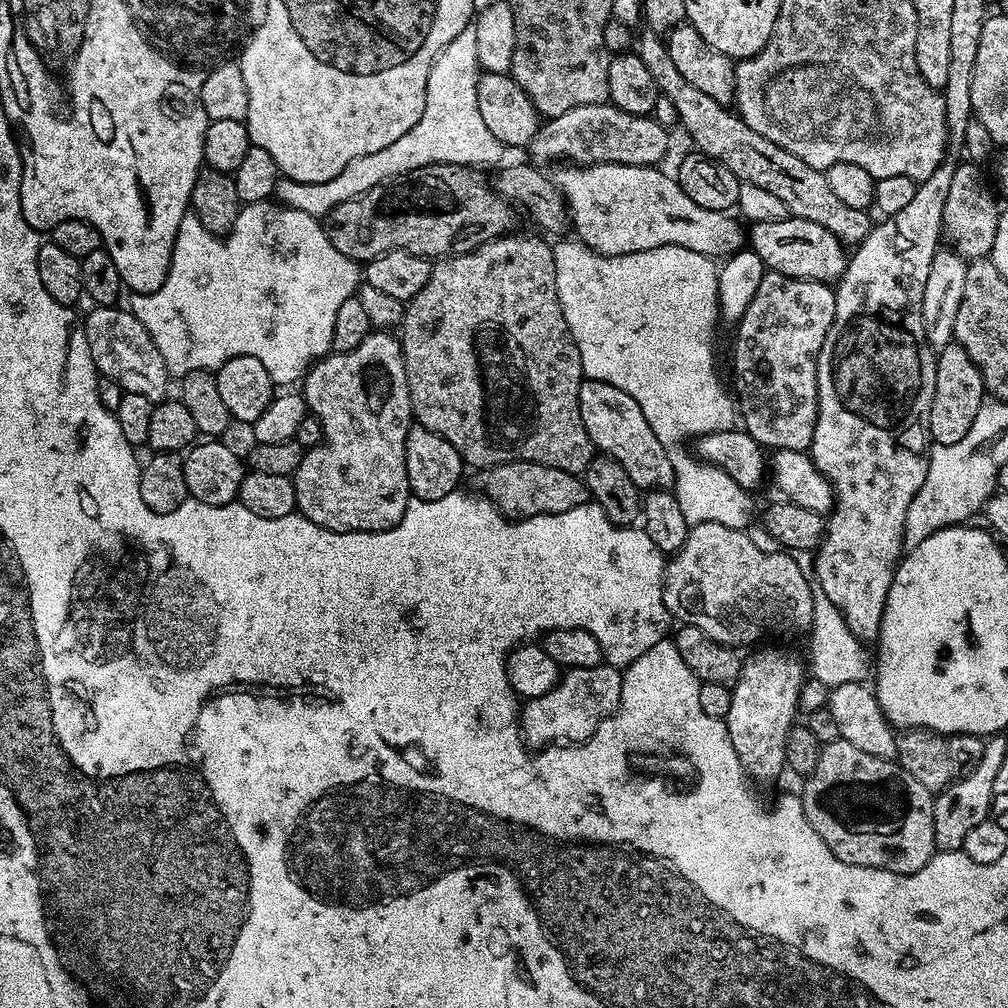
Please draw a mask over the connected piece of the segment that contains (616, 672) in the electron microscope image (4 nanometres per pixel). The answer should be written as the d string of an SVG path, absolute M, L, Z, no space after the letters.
M601 663L589 668L570 668L561 675L559 684L533 700L524 700L520 708L520 730L525 745L539 750L561 742L579 742L590 739L598 726L620 707L621 669Z

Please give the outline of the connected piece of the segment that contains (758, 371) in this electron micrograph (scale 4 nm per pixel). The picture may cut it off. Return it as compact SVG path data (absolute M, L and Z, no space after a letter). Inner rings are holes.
M765 271L762 282L758 282L758 290L754 290L754 298L750 298L750 306L746 306L746 314L742 314L742 318L735 325L736 328L736 341L732 344L732 376L736 379L736 392L734 388L734 396L738 401L738 416L742 421L743 431L748 433L750 438L754 438L754 442L758 442L761 448L765 450L794 450L795 452L808 452L812 447L812 439L814 438L814 426L816 425L816 419L818 418L818 378L816 377L816 359L820 353L820 347L822 342L826 342L826 334L830 330L830 326L834 322L834 314L836 313L836 293L825 281L822 280L803 280L802 278L794 278L793 276L787 276L781 272L769 272Z

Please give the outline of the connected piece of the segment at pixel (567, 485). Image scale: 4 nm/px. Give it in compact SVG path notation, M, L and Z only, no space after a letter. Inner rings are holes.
M511 460L477 471L475 475L476 484L481 488L477 489L495 504L499 512L509 518L566 514L566 510L574 510L590 500L588 487L577 473L558 470L538 462Z

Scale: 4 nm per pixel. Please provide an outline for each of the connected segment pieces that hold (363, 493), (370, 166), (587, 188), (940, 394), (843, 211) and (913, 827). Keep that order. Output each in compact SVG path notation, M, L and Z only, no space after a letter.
M373 330L368 333L366 338L362 338L362 342L358 342L358 346L354 350L332 352L327 356L320 357L304 374L302 395L304 401L308 403L309 413L320 417L322 439L318 446L305 451L298 470L291 475L294 494L296 495L296 512L306 517L310 522L335 532L385 532L388 528L394 527L402 518L410 499L408 479L406 478L406 434L414 423L410 390L406 382L404 351L400 349L399 339L391 331Z
M466 30L436 55L426 82L426 106L422 110L422 118L418 118L418 122L414 122L414 126L406 130L398 142L390 142L390 146L386 146L386 150L378 150L378 154L354 158L354 162L350 162L350 166L346 166L338 178L330 178L330 182L299 184L282 178L276 183L275 199L286 208L323 218L330 210L334 210L334 206L350 202L350 198L366 194L366 190L384 180L392 180L395 176L418 170L422 166L465 164L471 168L488 170L491 164L499 165L504 160L506 148L498 142L498 138L494 138L494 134L490 134L486 122L482 122L482 113L478 111L476 86L481 75L478 42L472 31Z
M600 163L581 166L568 164L561 168L564 169L554 174L554 181L567 203L571 227L580 243L594 249L598 254L621 256L642 250L654 250L658 246L686 246L686 250L694 250L703 256L727 258L745 247L746 228L735 215L700 206L684 192L673 175L668 176L660 171L662 169L659 167Z
M950 343L939 349L936 357L936 377L934 378L934 398L930 406L928 419L928 435L937 445L947 446L962 442L966 434L974 426L974 422L981 415L980 407L986 401L984 379L974 366L970 354L961 344Z
M651 30L645 33L641 40L639 37L638 54L642 62L646 62L646 68L650 70L661 93L674 104L679 127L688 131L689 138L697 144L695 147L701 153L732 171L739 181L762 186L762 190L770 190L770 194L786 202L791 215L818 222L818 226L826 226L826 230L839 238L841 244L855 246L868 237L874 220L873 217L868 217L870 215L867 211L846 206L836 197L834 190L830 190L830 182L826 182L821 169L806 166L806 162L790 154L790 150L770 142L770 138L762 138L758 130L750 130L750 126L746 126L744 119L735 111L702 94L698 86L690 86L690 82L686 82L686 78L682 78L682 74L678 74L674 67L665 41Z
M839 739L821 747L818 754L818 766L803 781L804 813L818 830L818 838L830 846L832 853L842 862L867 868L881 868L899 876L914 874L930 862L937 851L934 842L934 793L926 790L915 778L910 778L906 770L895 760L883 760L874 754L850 746L850 742Z

